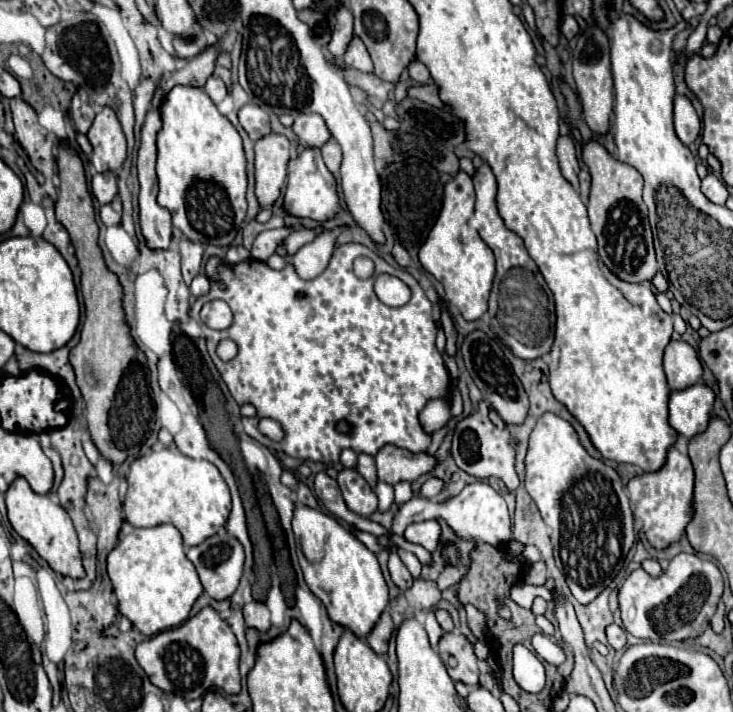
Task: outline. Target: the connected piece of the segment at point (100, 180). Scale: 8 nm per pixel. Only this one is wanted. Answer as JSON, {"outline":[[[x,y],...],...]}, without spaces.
{"outline":[[[97,173],[91,179],[91,191],[93,191],[95,199],[101,205],[109,203],[117,195],[117,177],[115,177],[115,173]]]}

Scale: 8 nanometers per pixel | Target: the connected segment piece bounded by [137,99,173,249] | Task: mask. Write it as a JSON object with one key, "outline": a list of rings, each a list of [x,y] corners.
{"outline":[[[155,99],[153,107],[147,113],[145,125],[141,129],[141,147],[139,147],[139,157],[137,157],[137,171],[139,171],[139,220],[141,233],[145,237],[145,243],[149,249],[169,249],[171,237],[173,237],[173,223],[171,223],[171,213],[163,209],[157,203],[157,173],[155,173],[155,159],[157,159],[157,147],[155,147],[155,137],[161,127],[161,117],[157,113],[159,99]]]}

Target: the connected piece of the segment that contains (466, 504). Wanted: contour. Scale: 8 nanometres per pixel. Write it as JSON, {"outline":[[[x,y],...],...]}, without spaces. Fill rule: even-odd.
{"outline":[[[475,481],[469,483],[457,497],[445,501],[445,503],[435,503],[429,499],[421,499],[421,497],[413,497],[407,503],[403,503],[395,517],[393,517],[393,533],[397,535],[395,539],[403,537],[403,531],[407,525],[415,523],[415,521],[427,521],[427,519],[437,519],[443,517],[447,521],[447,525],[461,537],[461,539],[473,539],[473,541],[485,541],[489,545],[495,547],[503,547],[507,545],[507,541],[511,541],[511,523],[509,523],[509,513],[507,513],[507,503],[505,499],[485,481]]]}

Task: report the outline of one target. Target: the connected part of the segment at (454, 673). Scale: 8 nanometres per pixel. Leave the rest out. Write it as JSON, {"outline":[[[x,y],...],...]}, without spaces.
{"outline":[[[443,633],[439,639],[437,651],[447,667],[447,673],[453,681],[461,681],[469,687],[479,683],[479,667],[477,657],[473,653],[473,645],[461,633]]]}

